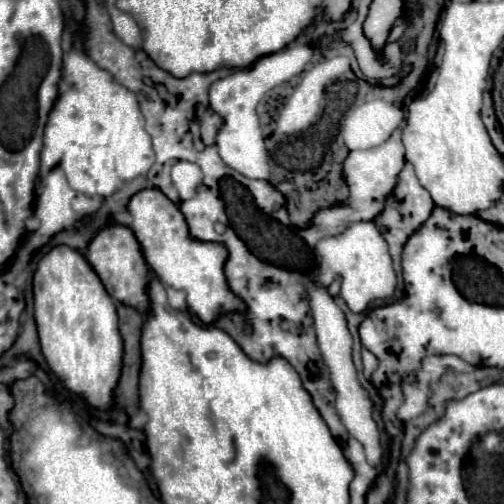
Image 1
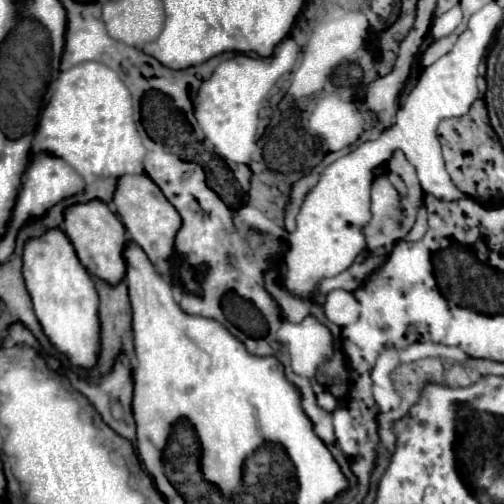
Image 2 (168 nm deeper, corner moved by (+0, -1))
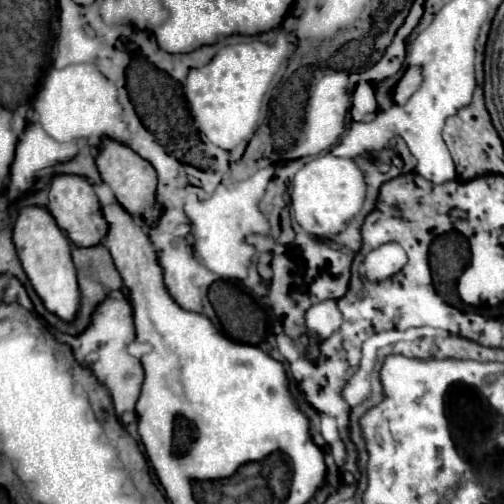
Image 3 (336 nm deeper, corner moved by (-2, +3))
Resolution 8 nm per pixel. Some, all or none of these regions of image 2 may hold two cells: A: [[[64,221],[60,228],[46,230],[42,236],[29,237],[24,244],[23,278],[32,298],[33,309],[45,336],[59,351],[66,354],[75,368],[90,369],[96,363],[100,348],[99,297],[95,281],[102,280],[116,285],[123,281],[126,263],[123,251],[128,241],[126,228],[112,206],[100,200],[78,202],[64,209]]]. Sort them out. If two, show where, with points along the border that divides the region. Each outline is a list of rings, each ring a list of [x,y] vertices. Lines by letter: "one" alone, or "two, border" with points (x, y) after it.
A: two, border (60, 227), (69, 239), (79, 262), (95, 280)

